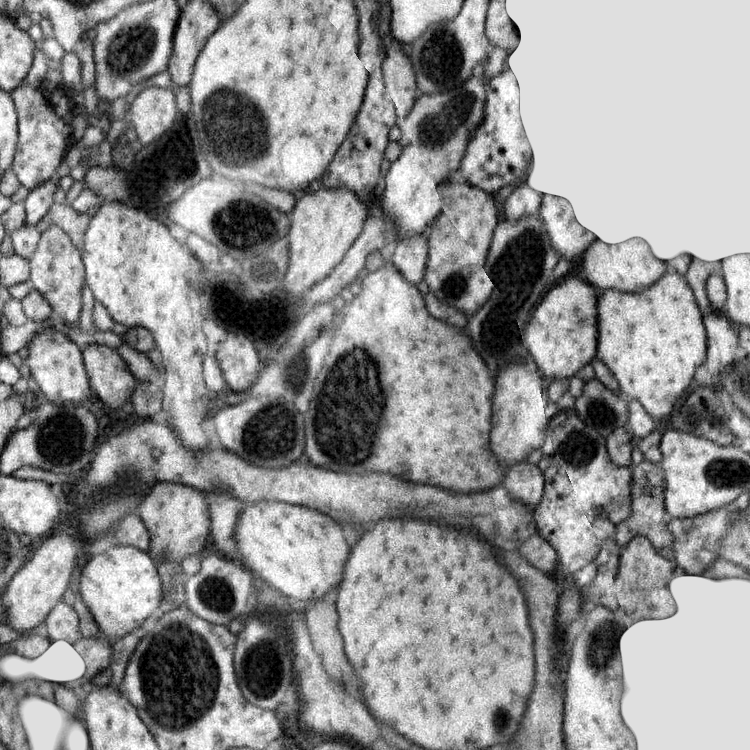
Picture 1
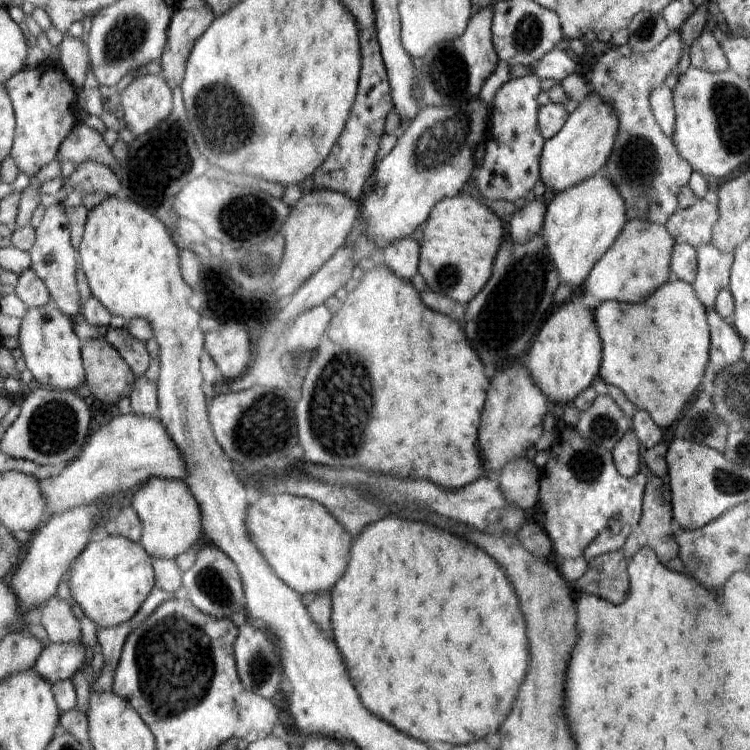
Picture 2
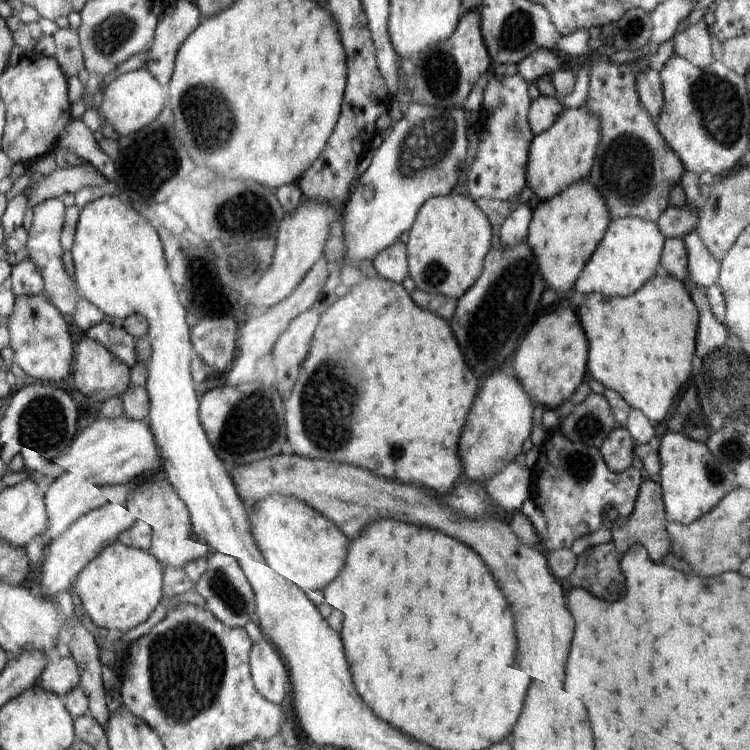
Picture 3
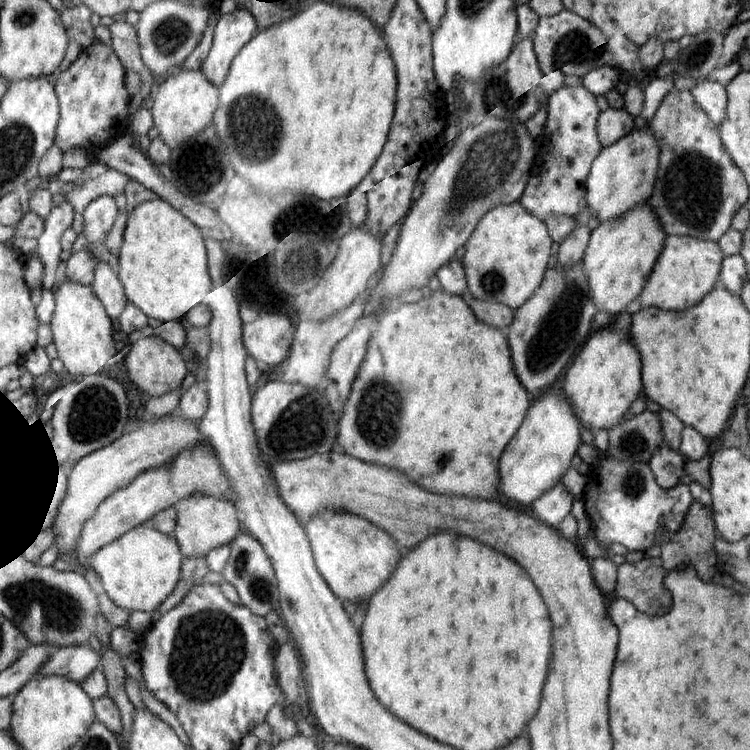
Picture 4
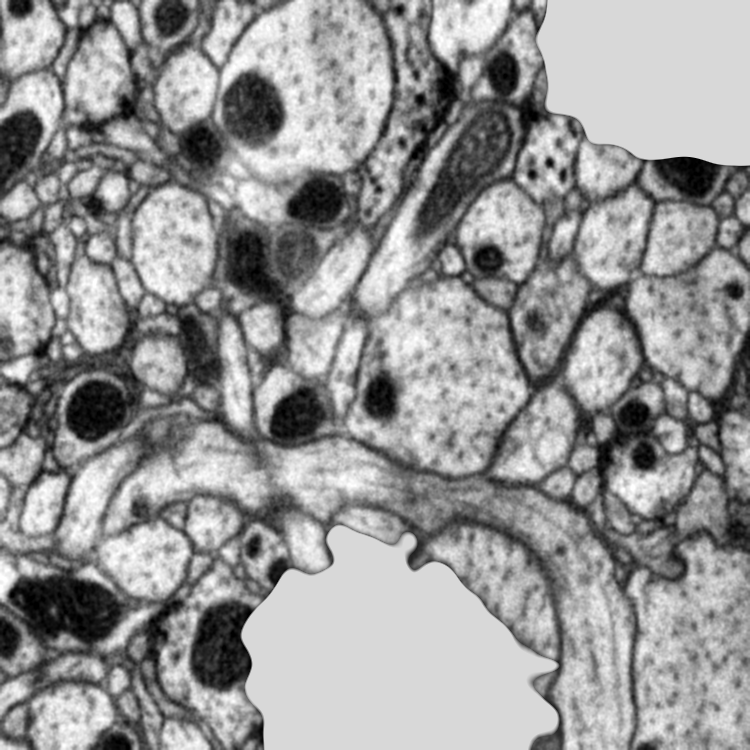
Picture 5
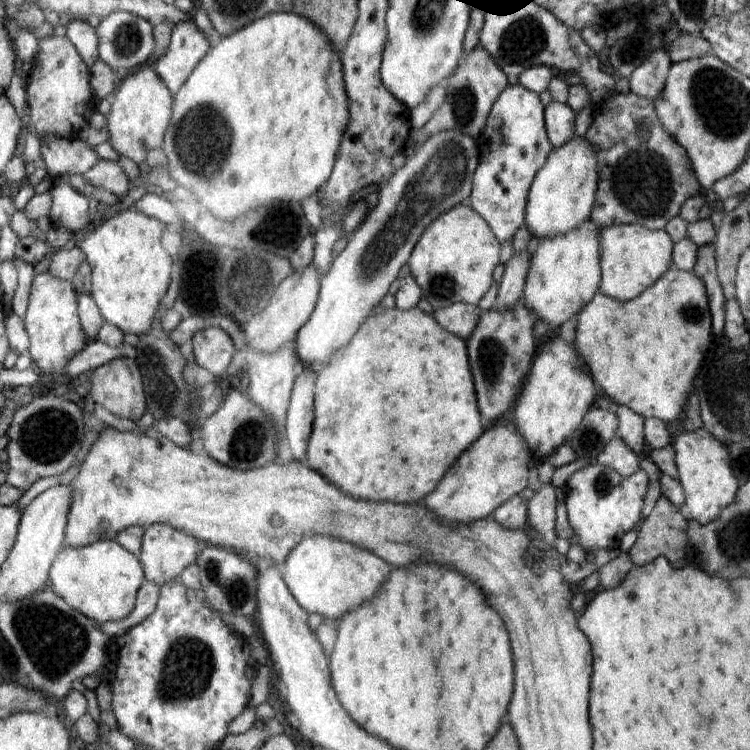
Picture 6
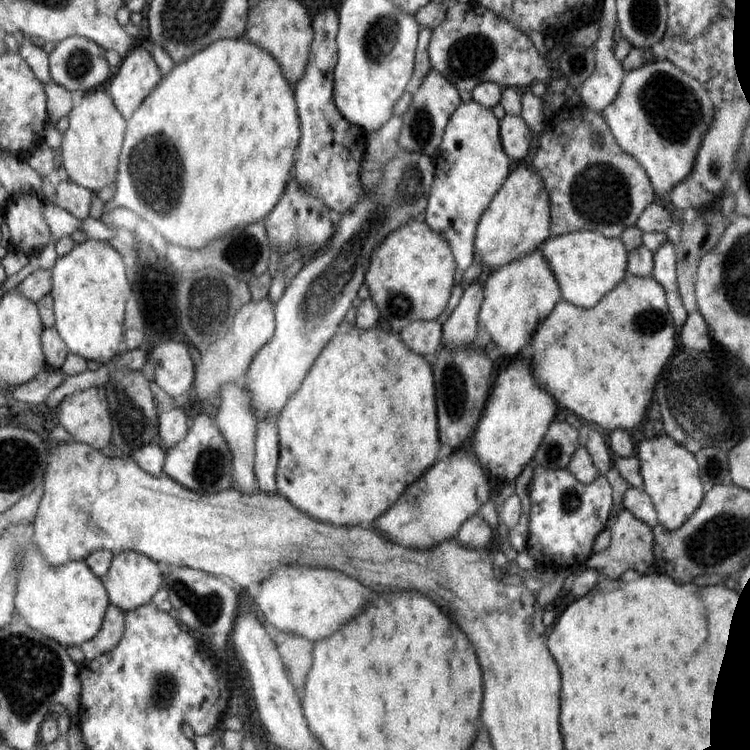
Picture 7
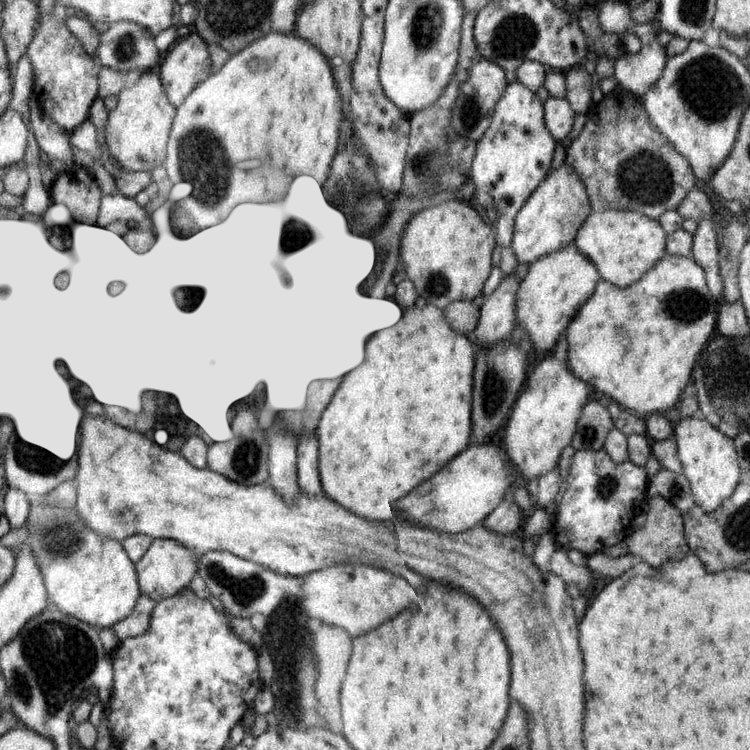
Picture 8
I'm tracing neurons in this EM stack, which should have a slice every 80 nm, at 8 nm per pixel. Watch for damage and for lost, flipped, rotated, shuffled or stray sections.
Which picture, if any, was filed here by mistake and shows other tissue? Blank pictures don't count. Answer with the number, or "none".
none

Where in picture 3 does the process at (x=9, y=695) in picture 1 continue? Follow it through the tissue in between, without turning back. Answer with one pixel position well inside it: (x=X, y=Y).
(x=34, y=732)

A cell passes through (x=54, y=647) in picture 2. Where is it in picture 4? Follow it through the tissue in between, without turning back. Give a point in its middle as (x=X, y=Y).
(x=75, y=663)

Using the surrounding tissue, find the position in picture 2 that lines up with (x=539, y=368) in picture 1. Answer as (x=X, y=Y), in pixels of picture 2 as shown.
(x=544, y=379)

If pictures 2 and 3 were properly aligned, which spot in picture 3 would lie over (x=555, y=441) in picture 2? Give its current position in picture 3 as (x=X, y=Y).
(x=544, y=436)

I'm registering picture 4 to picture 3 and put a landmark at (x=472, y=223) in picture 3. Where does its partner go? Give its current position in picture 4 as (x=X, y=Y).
(x=533, y=232)

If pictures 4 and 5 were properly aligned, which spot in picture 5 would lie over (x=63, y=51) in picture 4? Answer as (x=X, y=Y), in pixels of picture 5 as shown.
(x=64, y=37)

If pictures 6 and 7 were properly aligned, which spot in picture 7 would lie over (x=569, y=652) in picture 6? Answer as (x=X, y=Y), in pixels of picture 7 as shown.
(x=538, y=663)

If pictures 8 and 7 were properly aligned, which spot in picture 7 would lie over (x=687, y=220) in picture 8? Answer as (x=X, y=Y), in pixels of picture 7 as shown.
(x=645, y=236)

